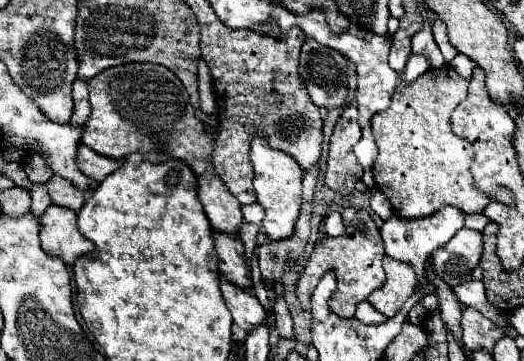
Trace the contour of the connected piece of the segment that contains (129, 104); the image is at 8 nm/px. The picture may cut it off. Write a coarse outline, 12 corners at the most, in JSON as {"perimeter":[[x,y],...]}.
{"perimeter":[[161,64],[89,80],[81,140],[115,160],[183,160],[213,230],[241,204],[209,164],[215,138]]}

